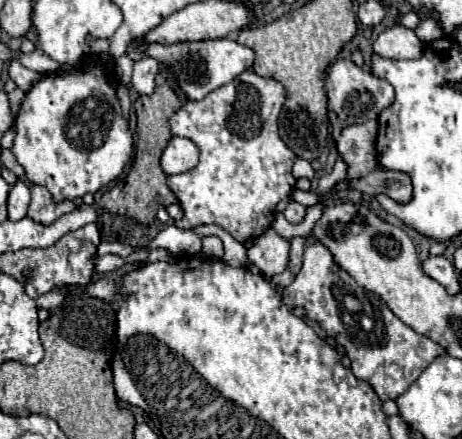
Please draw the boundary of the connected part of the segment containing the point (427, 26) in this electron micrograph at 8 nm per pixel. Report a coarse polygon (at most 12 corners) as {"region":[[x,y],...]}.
{"region":[[432,17],[420,19],[414,29],[424,43],[444,36]]}

